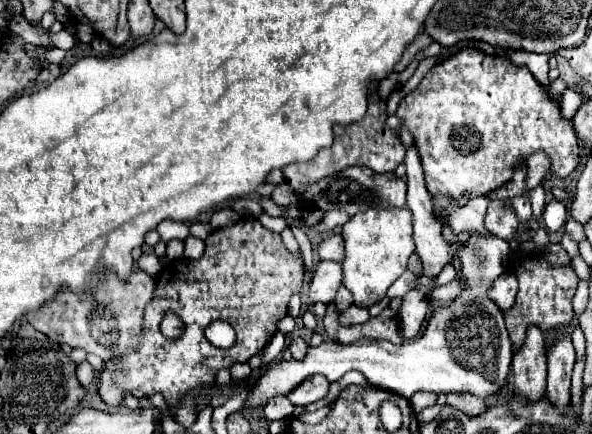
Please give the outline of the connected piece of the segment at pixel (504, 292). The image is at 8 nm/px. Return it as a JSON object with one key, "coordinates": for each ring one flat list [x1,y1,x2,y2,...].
{"coordinates":[[507,270,505,274,501,274,493,288,489,291,489,298,501,308,501,310,509,310,515,302,515,294,517,294,517,276,513,270]]}

